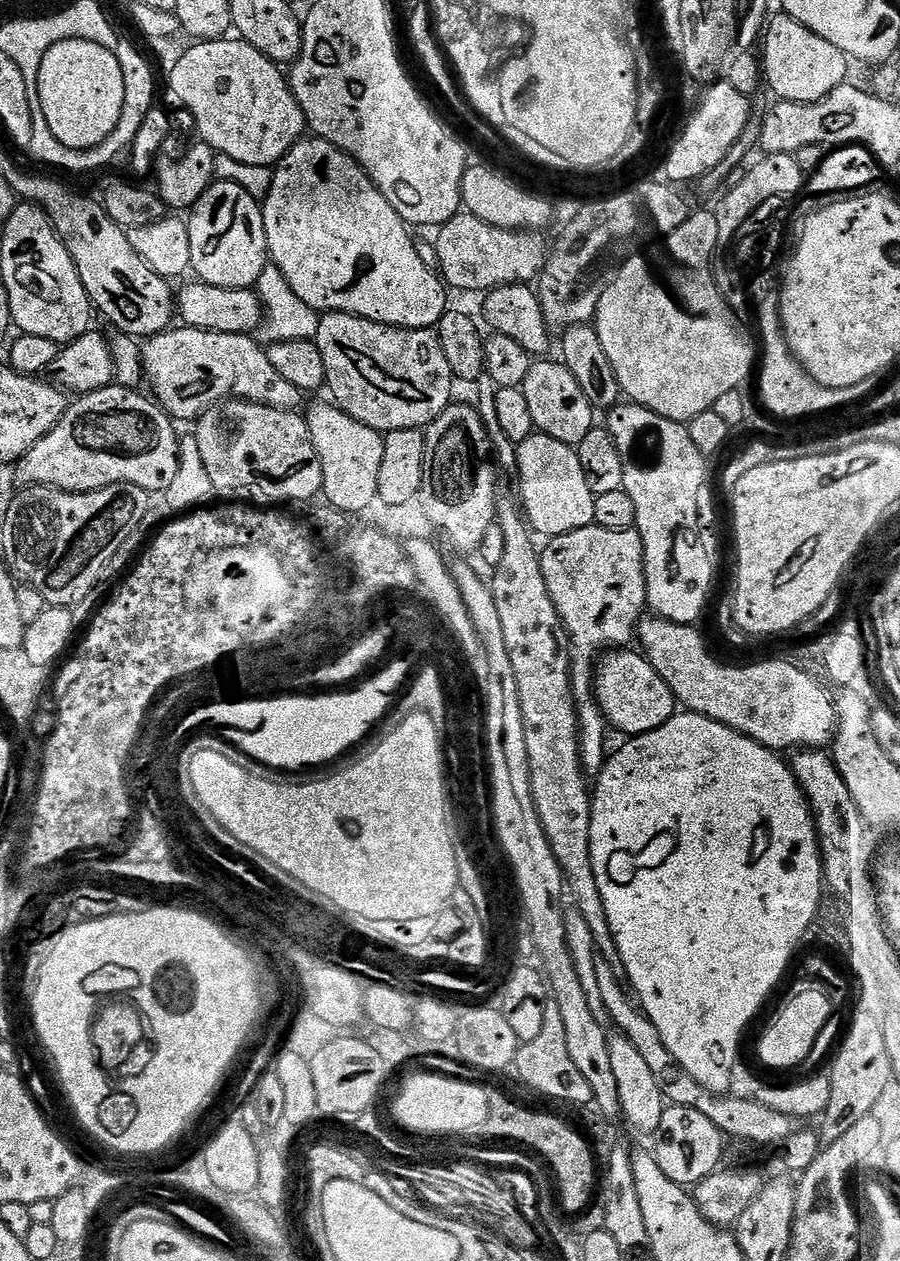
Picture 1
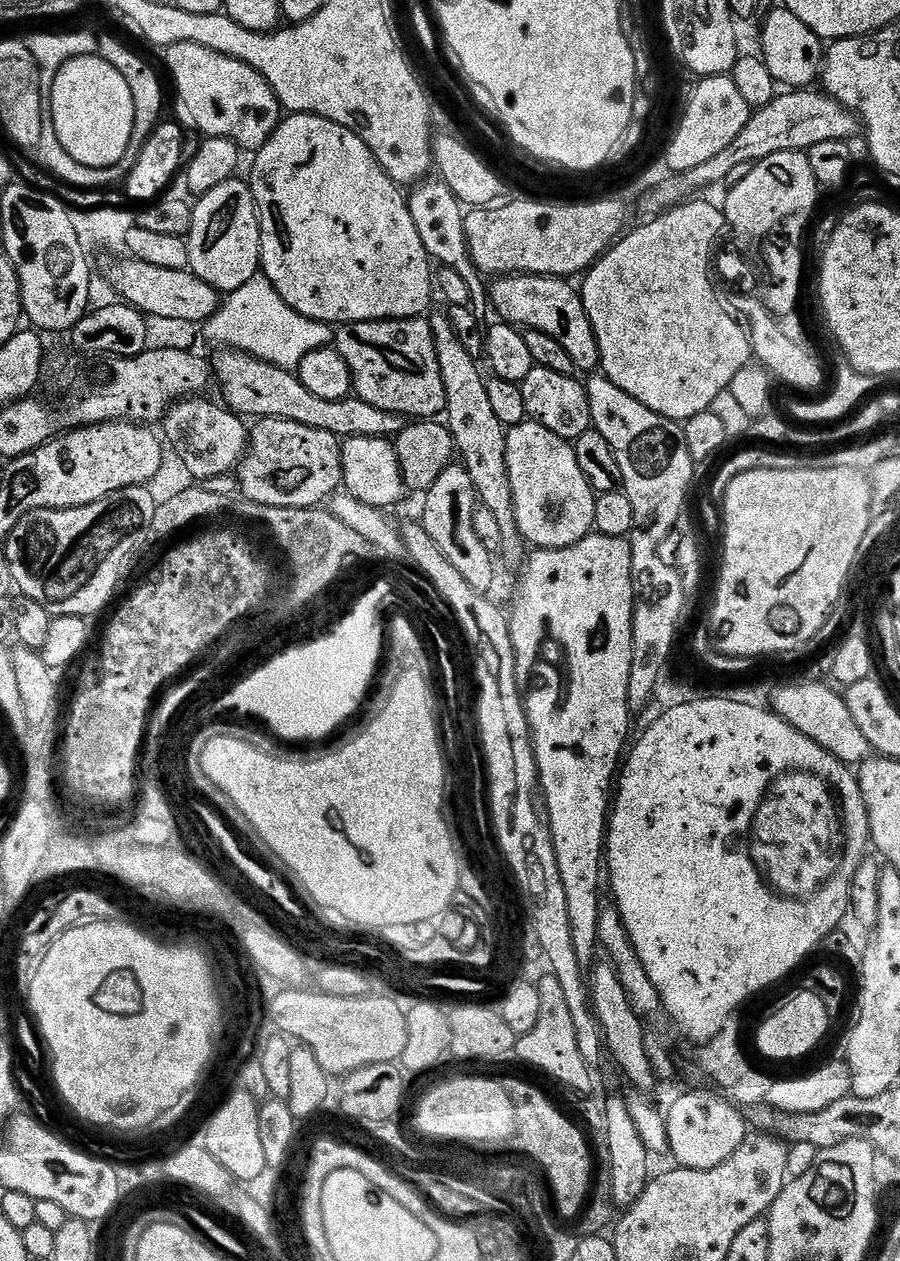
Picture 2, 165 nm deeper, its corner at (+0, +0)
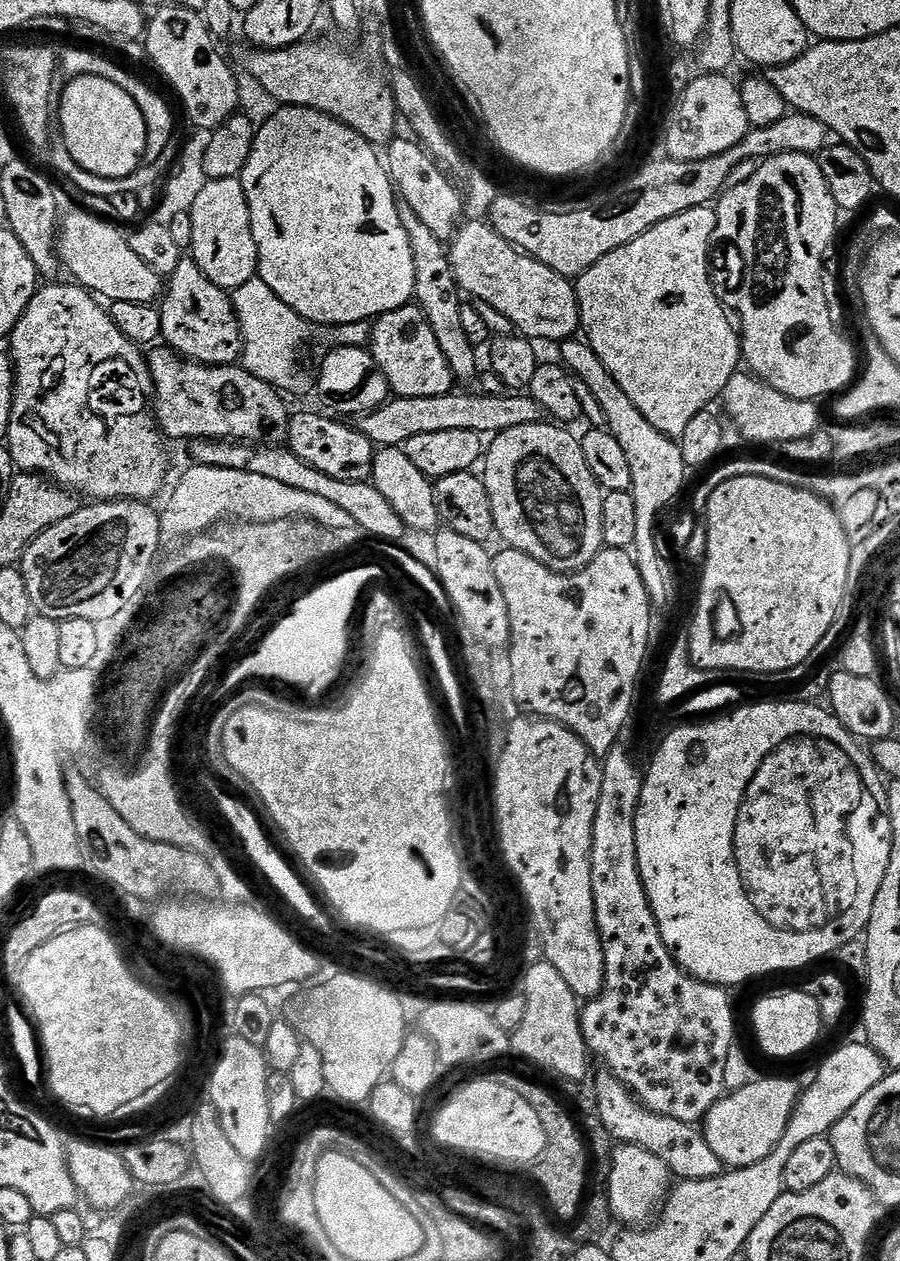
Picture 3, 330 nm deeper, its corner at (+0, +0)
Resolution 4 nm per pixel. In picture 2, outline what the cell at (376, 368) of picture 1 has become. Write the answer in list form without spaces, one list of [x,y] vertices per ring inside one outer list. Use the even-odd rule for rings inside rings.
[[[427,319],[367,320],[357,324],[341,324],[334,332],[334,347],[338,354],[342,354],[342,358],[346,358],[346,366],[350,366],[352,375],[352,391],[362,402],[370,402],[370,406],[378,406],[378,410],[390,410],[405,418],[436,418],[443,413],[446,406],[446,390],[442,386],[442,370],[438,370],[438,354],[434,354],[434,338]]]

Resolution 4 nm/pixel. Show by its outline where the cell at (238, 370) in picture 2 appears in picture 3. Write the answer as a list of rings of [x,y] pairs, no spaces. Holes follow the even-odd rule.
[[[453,390],[442,394],[438,398],[406,398],[405,396],[396,396],[389,398],[382,406],[378,406],[372,412],[363,413],[359,417],[358,427],[370,442],[375,444],[377,449],[381,448],[399,448],[410,438],[418,434],[435,434],[442,430],[470,430],[481,434],[495,434],[505,432],[514,426],[526,426],[527,424],[537,423],[541,419],[542,413],[538,402],[534,402],[532,397],[527,394],[505,394],[503,396],[487,396],[477,394],[478,396],[467,396],[464,392]]]

